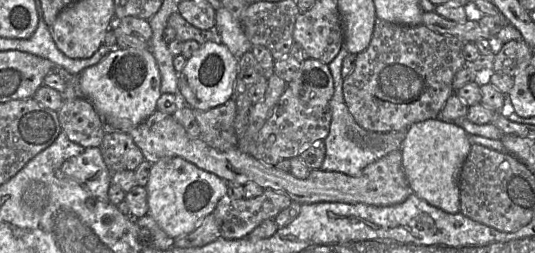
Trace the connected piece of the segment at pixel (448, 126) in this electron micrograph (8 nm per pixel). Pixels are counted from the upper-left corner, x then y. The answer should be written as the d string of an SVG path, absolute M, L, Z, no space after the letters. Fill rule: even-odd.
M429 119L410 126L401 152L403 170L413 194L447 213L460 213L459 176L470 149L468 134L454 123Z

